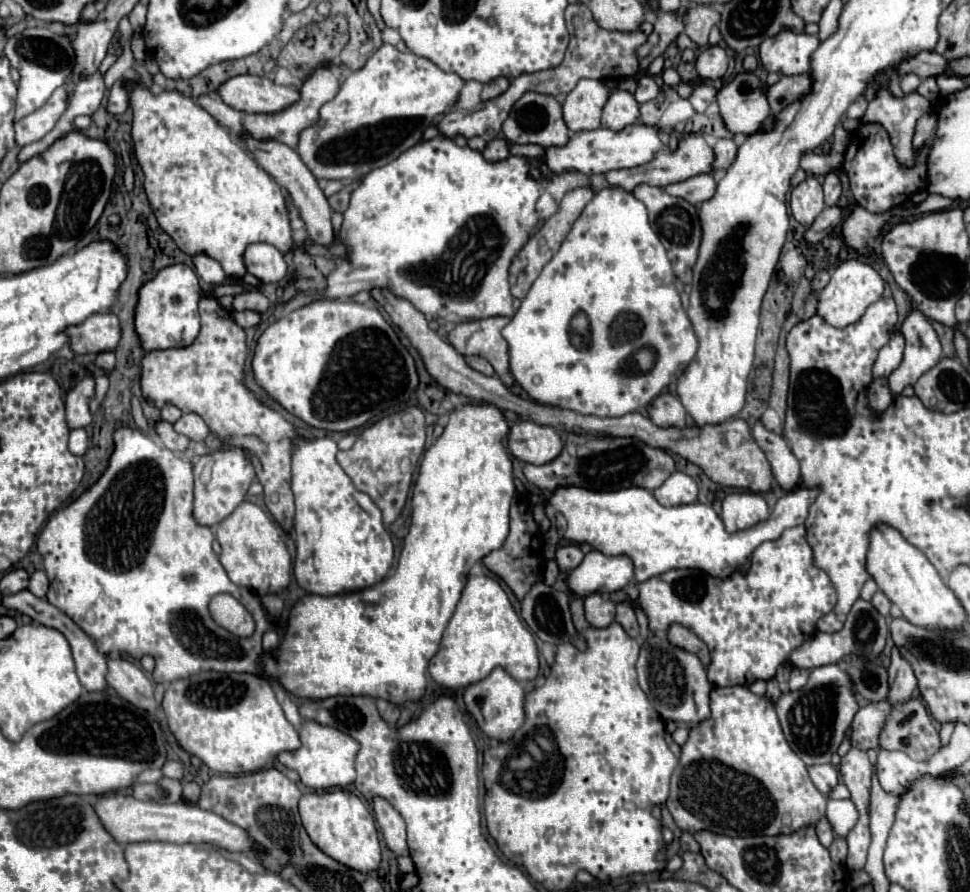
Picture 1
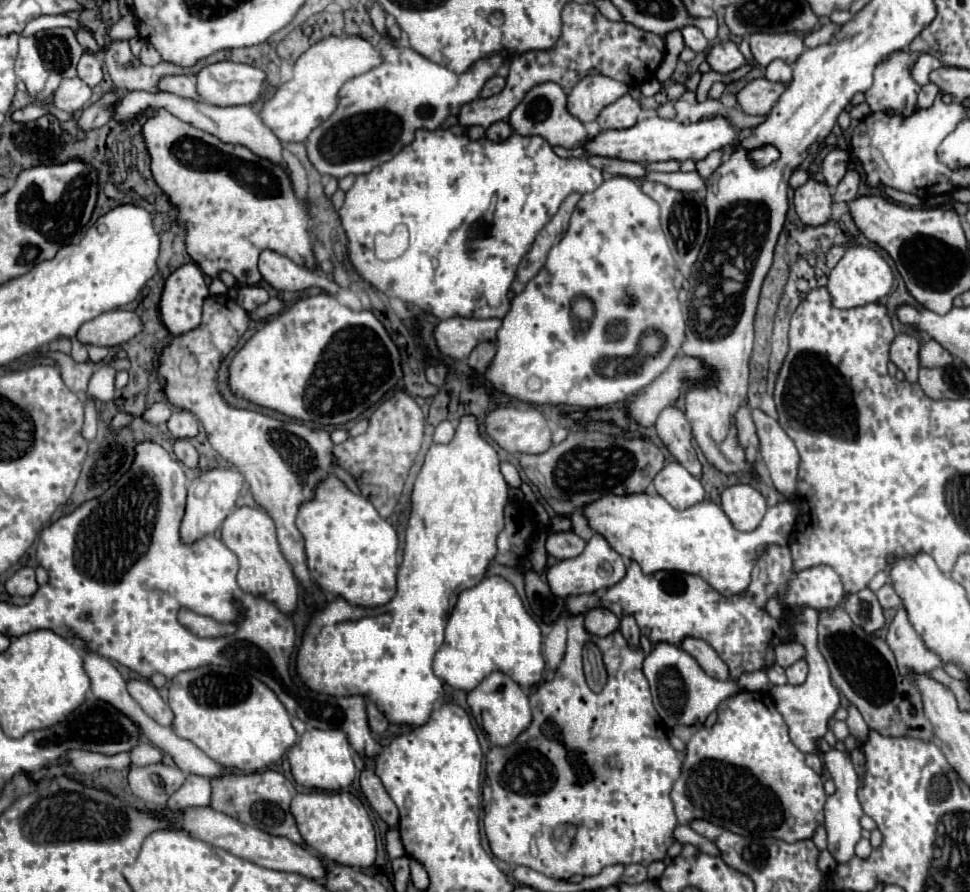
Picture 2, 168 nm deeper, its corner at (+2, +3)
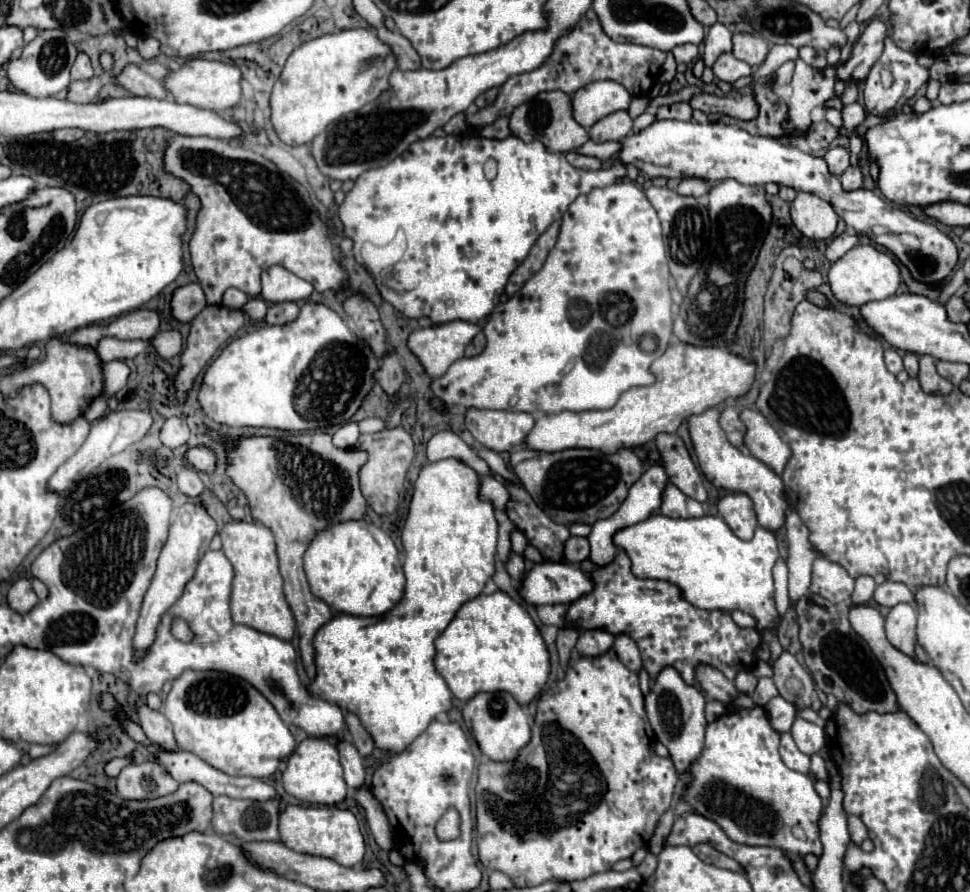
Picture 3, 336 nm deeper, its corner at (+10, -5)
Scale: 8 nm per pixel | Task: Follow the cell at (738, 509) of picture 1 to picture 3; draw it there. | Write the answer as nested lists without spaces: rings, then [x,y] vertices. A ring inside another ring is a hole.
[[[727,494],[719,500],[717,508],[719,516],[725,520],[725,524],[733,530],[735,536],[739,536],[741,540],[753,538],[757,516],[753,512],[753,502],[747,494]]]

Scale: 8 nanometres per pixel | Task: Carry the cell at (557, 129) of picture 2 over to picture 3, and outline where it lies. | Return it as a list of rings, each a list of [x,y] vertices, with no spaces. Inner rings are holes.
[[[559,90],[541,92],[529,102],[517,106],[509,116],[509,128],[513,136],[525,142],[539,140],[545,144],[545,148],[549,148],[549,152],[571,152],[589,140],[585,128],[579,126],[571,116],[571,98]]]

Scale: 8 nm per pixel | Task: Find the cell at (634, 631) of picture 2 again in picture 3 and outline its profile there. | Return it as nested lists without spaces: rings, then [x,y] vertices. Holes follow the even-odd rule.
[[[625,634],[617,636],[617,638],[615,638],[615,644],[613,644],[613,650],[617,652],[619,660],[621,660],[629,670],[633,670],[633,672],[639,672],[639,670],[641,670],[641,656],[639,656],[637,644],[635,644],[629,636],[625,636]]]

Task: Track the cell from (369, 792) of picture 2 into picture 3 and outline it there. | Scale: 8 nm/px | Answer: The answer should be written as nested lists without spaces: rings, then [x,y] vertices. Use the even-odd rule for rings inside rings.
[[[341,740],[339,746],[339,756],[341,756],[341,766],[345,770],[345,782],[351,790],[359,790],[365,786],[365,768],[363,768],[363,758],[357,752],[357,748],[349,740]]]

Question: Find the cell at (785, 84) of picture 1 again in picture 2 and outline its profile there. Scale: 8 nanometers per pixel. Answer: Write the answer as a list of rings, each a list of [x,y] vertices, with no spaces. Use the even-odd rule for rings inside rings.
[[[767,78],[751,80],[743,90],[737,92],[737,102],[743,112],[747,114],[769,114],[779,96],[783,94],[785,86],[779,82],[769,82]]]

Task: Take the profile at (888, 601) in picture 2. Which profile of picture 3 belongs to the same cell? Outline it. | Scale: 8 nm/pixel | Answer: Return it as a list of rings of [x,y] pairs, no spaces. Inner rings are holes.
[[[885,580],[881,586],[877,586],[875,594],[873,594],[873,600],[881,606],[881,608],[893,608],[901,602],[907,602],[907,604],[915,604],[913,600],[913,592],[905,586],[905,584],[899,584],[899,582],[889,582]]]

